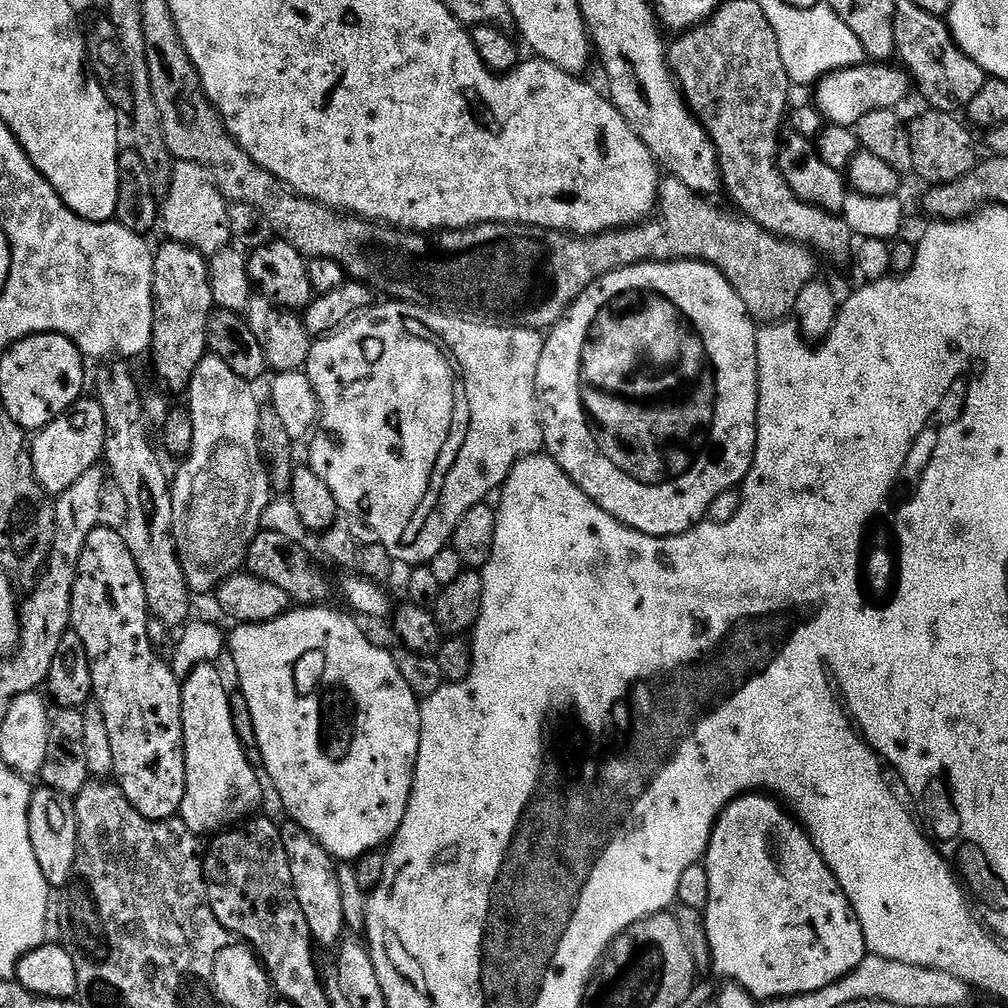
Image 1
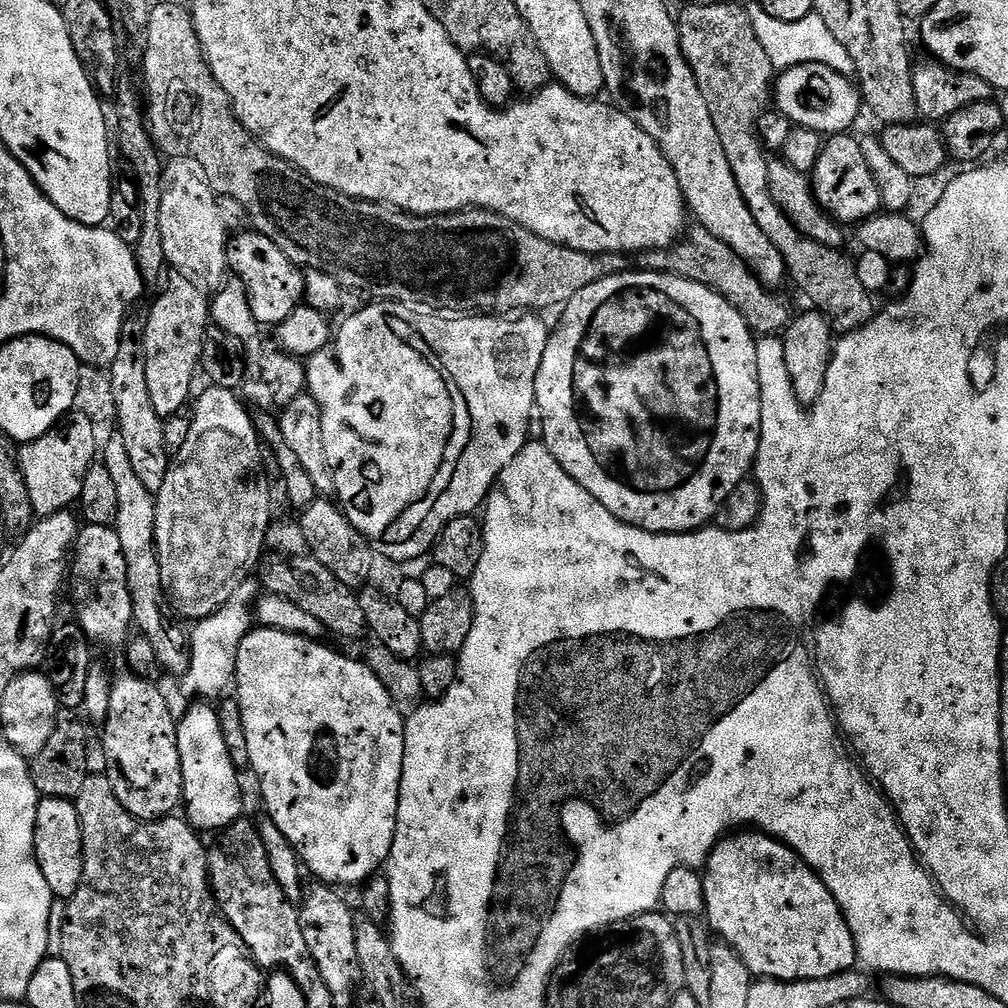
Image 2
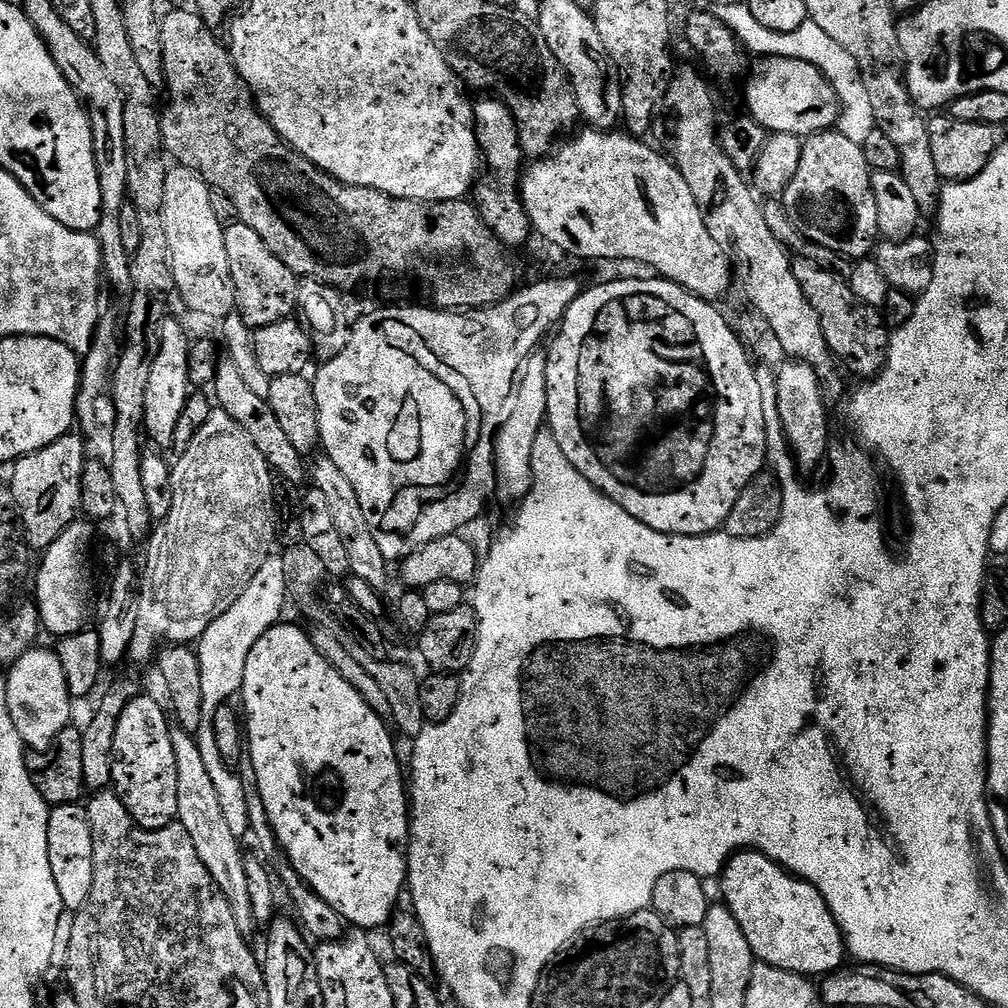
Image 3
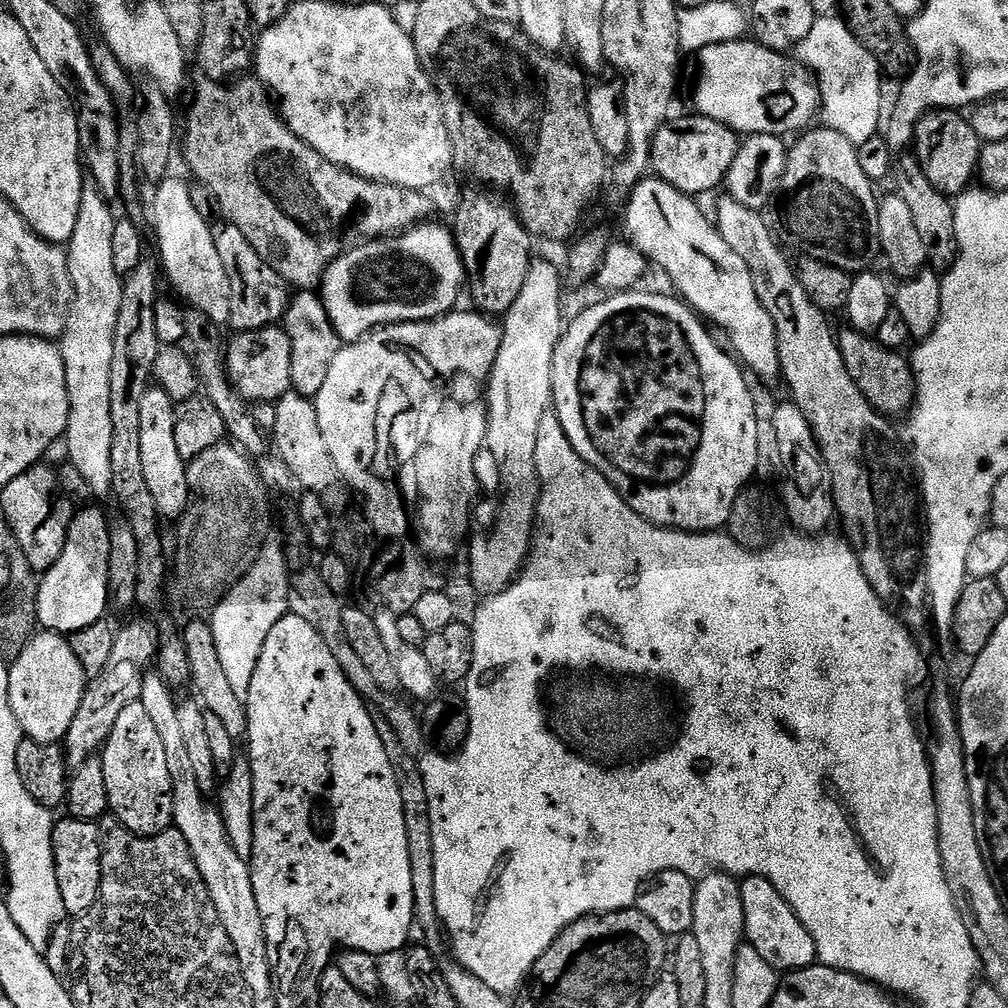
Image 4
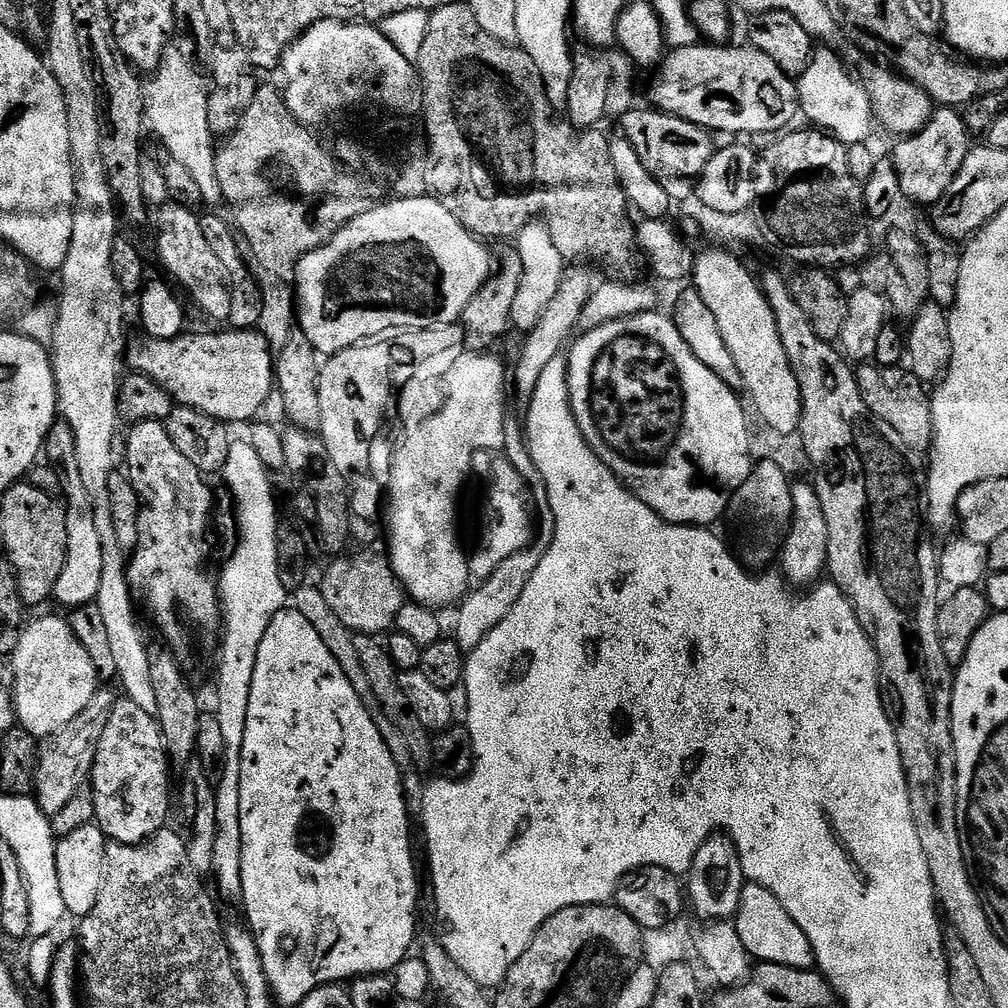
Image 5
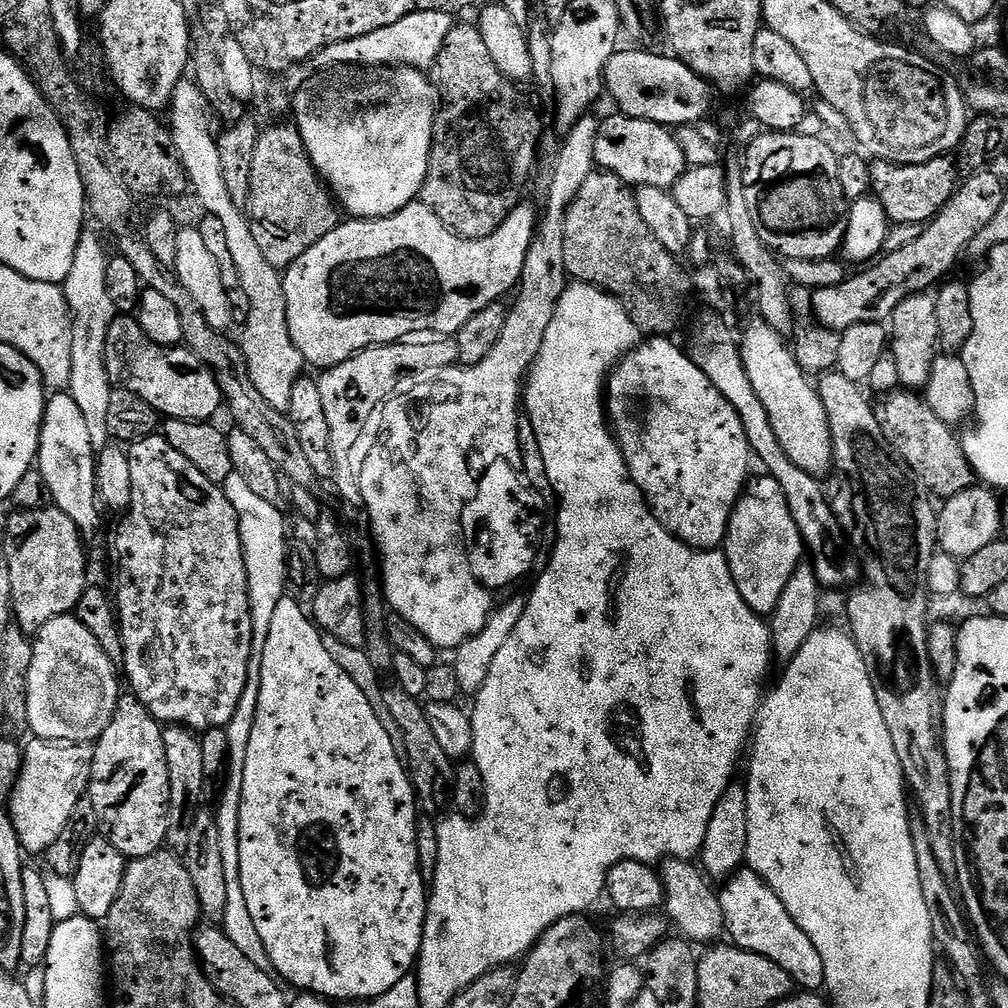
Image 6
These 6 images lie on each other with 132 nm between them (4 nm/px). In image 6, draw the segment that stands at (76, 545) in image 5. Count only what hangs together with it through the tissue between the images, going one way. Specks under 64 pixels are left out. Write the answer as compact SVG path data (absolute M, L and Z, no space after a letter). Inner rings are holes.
M60 390L47 397L44 405L44 421L40 427L38 470L50 486L51 503L74 526L78 526L85 541L92 542L95 528L100 524L101 505L96 494L96 452L90 442L90 429L78 402L67 391Z

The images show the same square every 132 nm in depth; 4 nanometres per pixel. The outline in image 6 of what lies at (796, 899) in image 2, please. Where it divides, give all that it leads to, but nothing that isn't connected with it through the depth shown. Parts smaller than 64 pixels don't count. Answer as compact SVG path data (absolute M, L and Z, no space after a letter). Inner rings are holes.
M741 870L723 881L719 889L722 918L727 939L737 948L745 948L754 954L762 954L762 958L770 958L770 962L778 962L786 974L790 974L793 985L806 992L820 992L824 988L826 966L822 962L822 954L814 950L814 942L790 918L786 906L770 890L768 883L756 872Z

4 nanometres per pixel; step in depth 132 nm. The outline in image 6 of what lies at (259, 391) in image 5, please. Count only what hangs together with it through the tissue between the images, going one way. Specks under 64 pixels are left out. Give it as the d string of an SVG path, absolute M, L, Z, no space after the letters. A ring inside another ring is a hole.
M120 314L112 321L110 330L106 334L106 366L113 385L138 394L138 398L142 398L142 402L150 402L150 406L154 406L156 413L169 420L203 420L208 422L213 419L212 415L222 408L220 387L214 373L190 349L183 346L167 348L146 338L146 334L140 323L137 322L135 315Z

